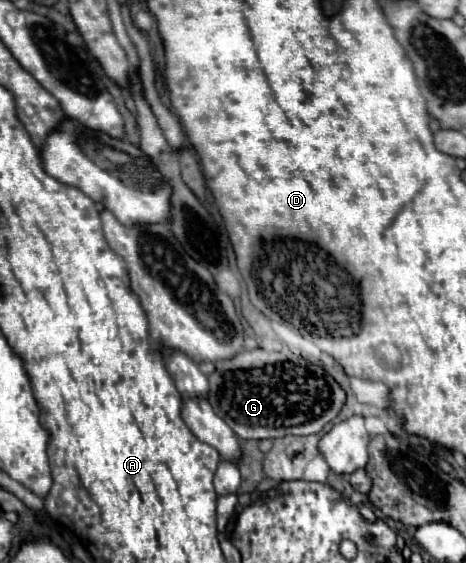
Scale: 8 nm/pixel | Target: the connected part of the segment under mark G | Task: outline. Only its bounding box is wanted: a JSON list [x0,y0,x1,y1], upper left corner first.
[208,348,346,440]

